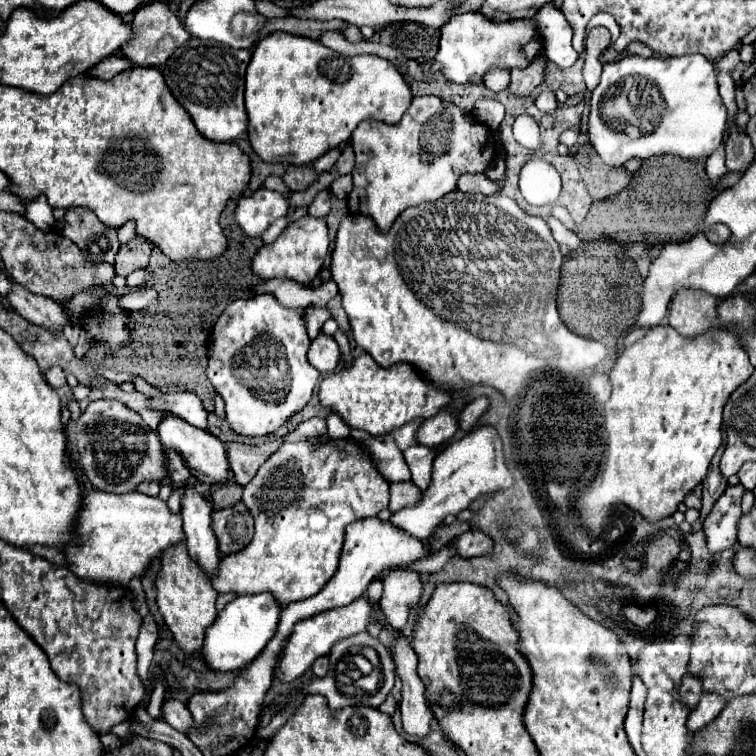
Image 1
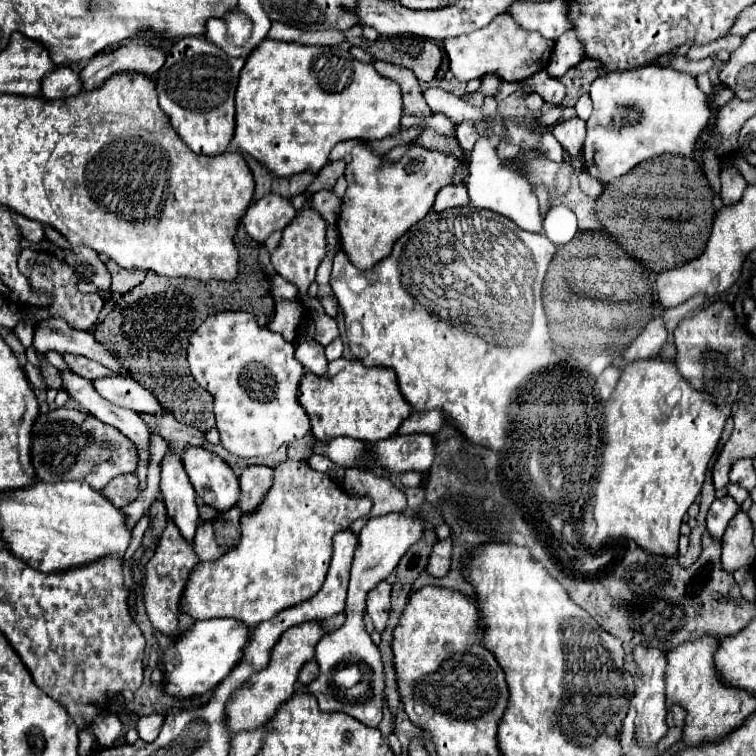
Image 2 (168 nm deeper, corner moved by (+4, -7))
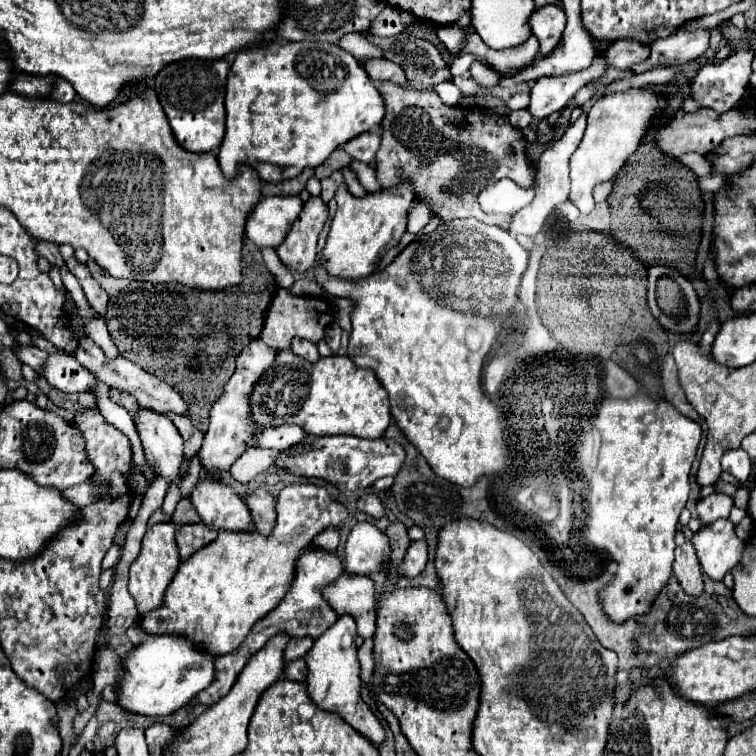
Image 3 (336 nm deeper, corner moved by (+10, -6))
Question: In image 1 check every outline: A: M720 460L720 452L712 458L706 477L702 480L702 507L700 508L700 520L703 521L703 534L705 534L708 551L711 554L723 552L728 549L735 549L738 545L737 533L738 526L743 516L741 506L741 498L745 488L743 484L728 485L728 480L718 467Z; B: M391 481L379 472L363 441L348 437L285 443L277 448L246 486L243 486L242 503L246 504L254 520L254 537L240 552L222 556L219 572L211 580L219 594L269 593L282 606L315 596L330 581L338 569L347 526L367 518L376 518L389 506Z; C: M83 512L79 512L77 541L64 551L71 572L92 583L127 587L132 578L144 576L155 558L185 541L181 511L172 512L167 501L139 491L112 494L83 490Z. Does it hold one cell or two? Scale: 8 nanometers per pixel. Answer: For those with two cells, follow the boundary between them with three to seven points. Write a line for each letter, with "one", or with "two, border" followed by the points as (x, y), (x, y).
A: two, border (728, 485), (714, 503), (702, 520)
B: one
C: one

